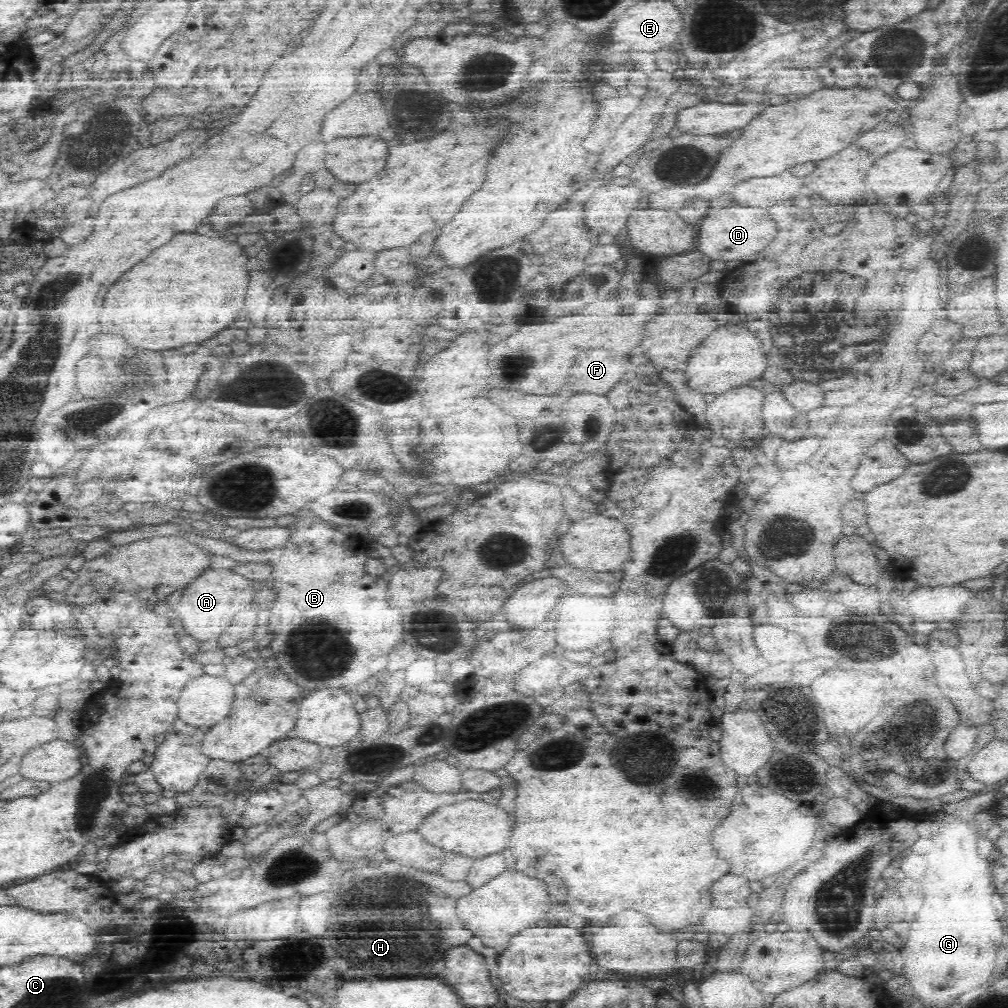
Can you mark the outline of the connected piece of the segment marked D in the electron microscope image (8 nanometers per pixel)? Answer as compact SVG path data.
M732 206L728 210L708 212L696 236L696 250L716 260L742 260L750 254L757 255L764 249L764 246L774 238L774 234L777 234L776 230L774 220L764 210L752 206Z

